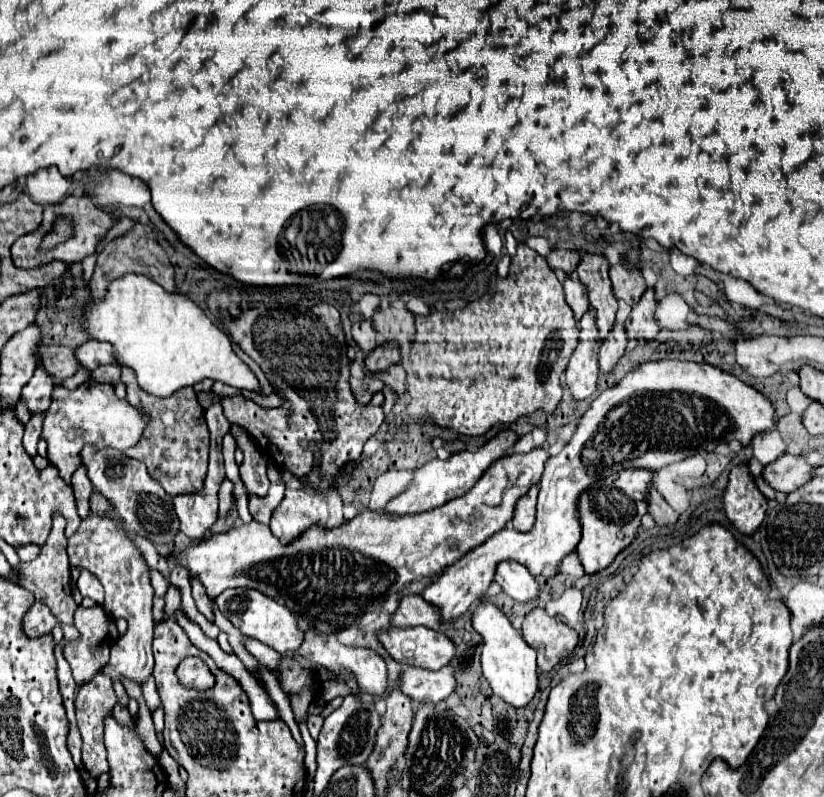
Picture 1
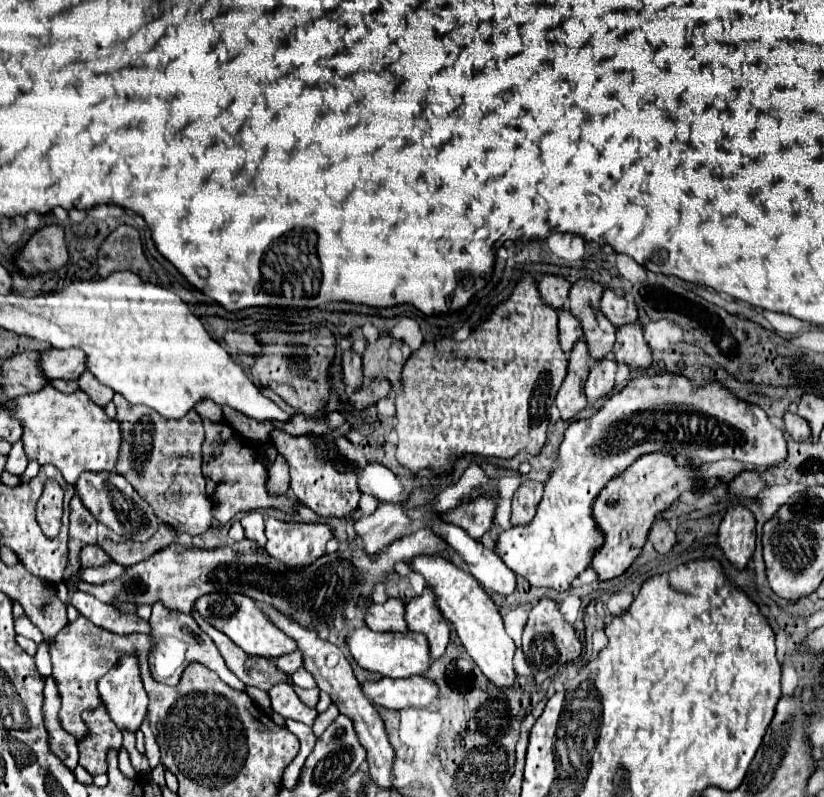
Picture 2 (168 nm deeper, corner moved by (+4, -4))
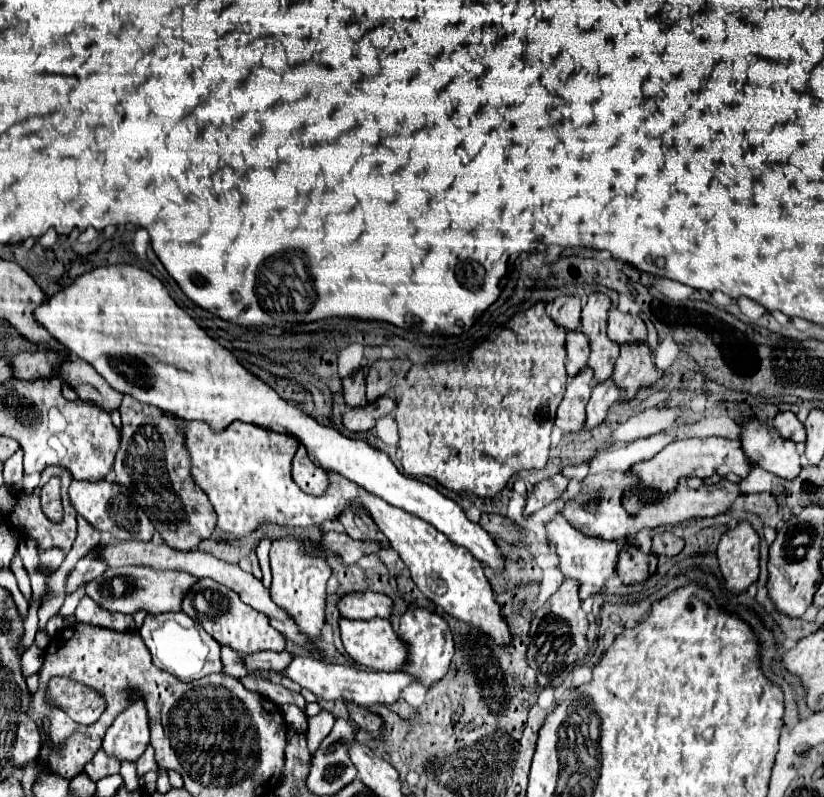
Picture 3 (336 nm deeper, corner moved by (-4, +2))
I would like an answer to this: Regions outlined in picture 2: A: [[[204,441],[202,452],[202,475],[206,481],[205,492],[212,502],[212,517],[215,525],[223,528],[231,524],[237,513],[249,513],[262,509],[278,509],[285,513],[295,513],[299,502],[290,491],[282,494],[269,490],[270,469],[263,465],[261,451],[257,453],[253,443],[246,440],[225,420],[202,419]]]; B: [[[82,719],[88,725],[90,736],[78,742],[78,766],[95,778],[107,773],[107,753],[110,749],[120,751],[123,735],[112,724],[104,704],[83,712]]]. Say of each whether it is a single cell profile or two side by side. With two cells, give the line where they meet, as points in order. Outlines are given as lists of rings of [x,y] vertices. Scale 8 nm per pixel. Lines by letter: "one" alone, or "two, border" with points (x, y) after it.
A: one
B: one

